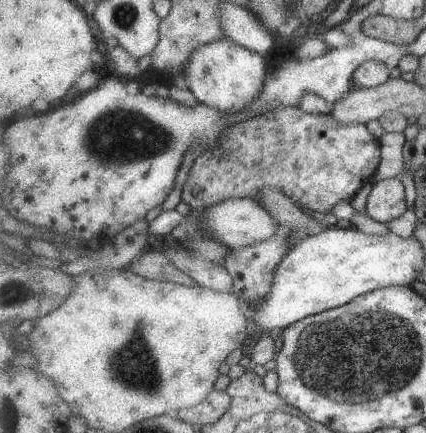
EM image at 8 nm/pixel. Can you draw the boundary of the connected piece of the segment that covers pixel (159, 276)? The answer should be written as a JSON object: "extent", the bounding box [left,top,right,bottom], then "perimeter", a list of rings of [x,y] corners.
{"extent":[130,248,198,288],"perimeter":[[[159,248],[154,252],[142,254],[133,261],[133,264],[130,264],[130,271],[152,280],[171,282],[190,288],[198,286],[198,282],[194,278],[190,278],[180,268],[176,268],[174,262]]]}

